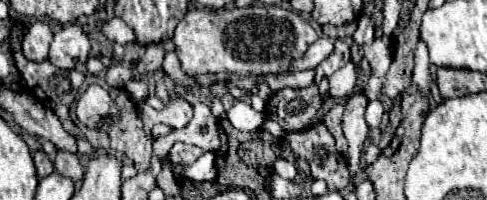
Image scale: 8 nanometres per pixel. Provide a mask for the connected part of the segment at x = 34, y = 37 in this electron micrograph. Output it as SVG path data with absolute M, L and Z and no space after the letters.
M33 23L23 39L23 55L29 61L45 61L51 45L51 29L47 23Z

